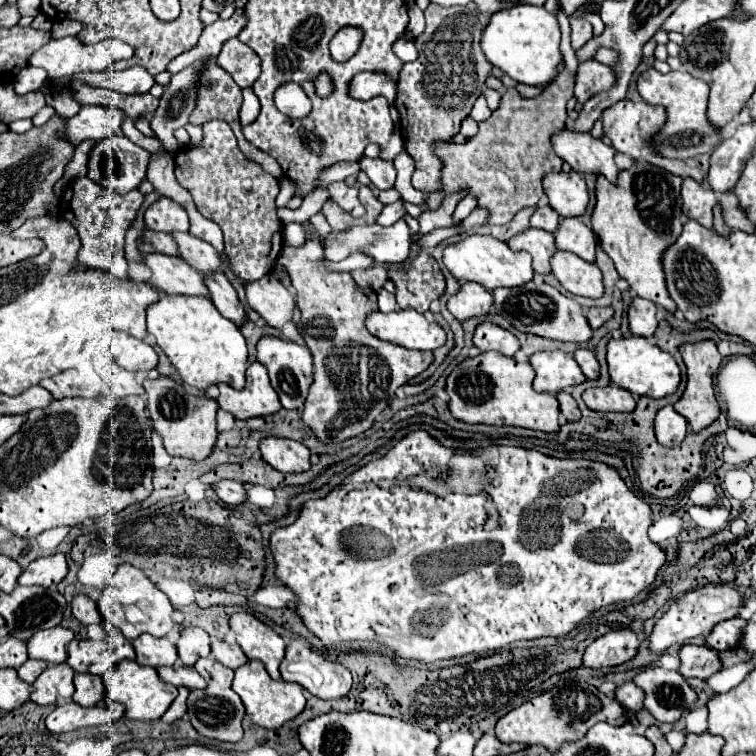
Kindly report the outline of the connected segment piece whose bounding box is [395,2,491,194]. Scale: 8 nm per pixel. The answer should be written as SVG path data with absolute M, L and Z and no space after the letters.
M473 2L469 6L451 6L451 8L429 4L429 8L425 10L425 20L427 20L425 32L419 38L415 38L419 58L411 64L405 64L399 74L395 108L401 116L401 132L403 132L403 140L405 140L405 150L415 160L415 172L413 172L413 180L411 180L413 188L431 194L431 192L439 192L443 188L443 184L441 184L443 160L433 152L433 144L453 142L453 136L459 132L461 122L469 116L475 100L481 96L481 92L485 88L485 78L491 72L491 64L487 64L485 54L479 46L481 16L479 16L479 12L475 12Z

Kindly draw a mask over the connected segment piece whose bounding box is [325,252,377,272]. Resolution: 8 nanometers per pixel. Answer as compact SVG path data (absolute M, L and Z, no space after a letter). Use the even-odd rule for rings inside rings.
M353 252L349 254L343 262L325 262L327 268L331 270L339 270L339 272L353 272L353 270L367 270L367 268L373 268L377 266L375 260L363 252Z

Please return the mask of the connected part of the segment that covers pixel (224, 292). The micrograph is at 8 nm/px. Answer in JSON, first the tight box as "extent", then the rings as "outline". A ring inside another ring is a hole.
{"extent":[205,274,247,326],"outline":[[[215,274],[215,276],[205,276],[205,284],[209,286],[211,292],[211,300],[215,304],[215,308],[233,324],[243,326],[247,322],[247,314],[237,298],[235,288],[231,286],[231,282],[223,276],[223,274]]]}

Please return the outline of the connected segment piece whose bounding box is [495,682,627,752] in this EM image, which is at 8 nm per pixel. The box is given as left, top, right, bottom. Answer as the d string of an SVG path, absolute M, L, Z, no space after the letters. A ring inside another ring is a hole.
M571 682L565 688L553 688L545 694L539 694L537 698L505 714L497 722L495 734L503 742L539 744L555 752L559 744L571 742L575 738L579 740L597 722L607 722L611 726L623 726L627 722L627 710L615 698L605 696L595 686L585 684L585 682Z

